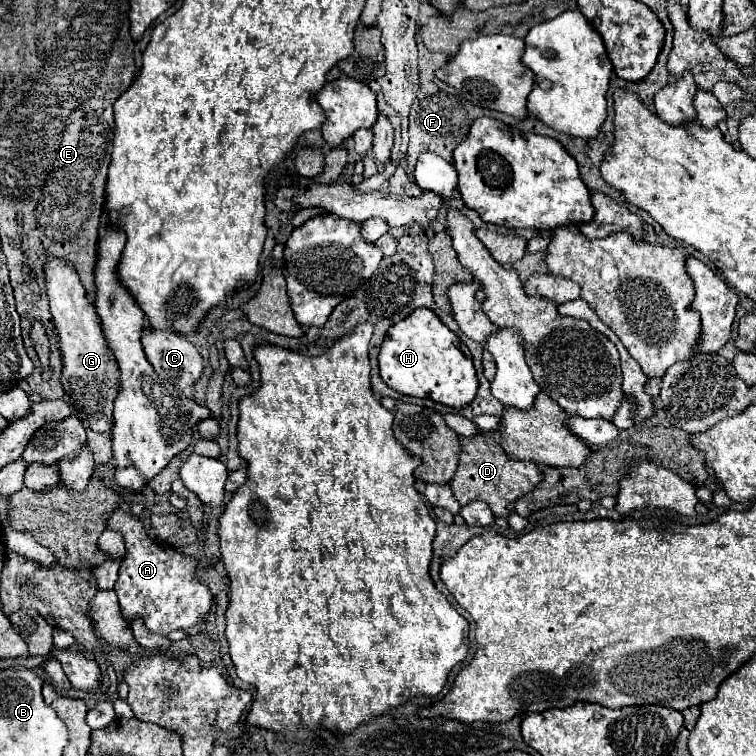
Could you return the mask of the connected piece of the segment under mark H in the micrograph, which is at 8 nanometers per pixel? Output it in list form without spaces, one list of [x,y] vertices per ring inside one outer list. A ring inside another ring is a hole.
[[[428,308],[414,310],[388,330],[388,336],[380,346],[378,362],[382,380],[406,396],[430,398],[458,410],[468,406],[478,392],[478,378],[470,352]]]

